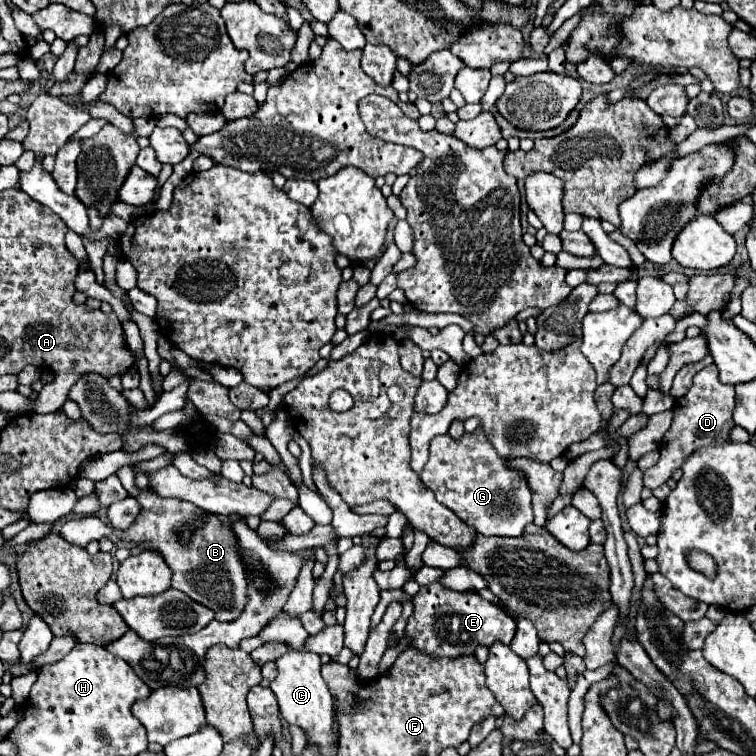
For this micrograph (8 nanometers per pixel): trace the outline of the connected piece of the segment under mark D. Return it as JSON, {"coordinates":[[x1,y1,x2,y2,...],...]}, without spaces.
{"coordinates":[[709,365,705,369,701,369,695,377,693,377,693,385,687,391,687,395,683,399,679,399,679,403,675,403,673,407,673,425,669,427,669,431,663,437,663,443,659,447,661,457,659,461,649,467,643,473,643,483,649,489,657,489,661,487,673,473,673,469,681,467,681,461,691,455,695,449,705,447,705,445,717,445,723,441,729,441,729,431,735,425,731,419,735,407,735,391,733,385,723,385,719,381,719,373,715,365]]}

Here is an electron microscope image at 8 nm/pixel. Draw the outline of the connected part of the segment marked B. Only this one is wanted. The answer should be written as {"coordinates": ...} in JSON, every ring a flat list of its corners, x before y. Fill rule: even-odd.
{"coordinates":[[131,467,119,469,117,477,121,479,121,483,129,491,129,495,139,499,141,513,139,513,137,521,129,529,119,531,119,529,107,527,101,519,97,519,93,515,77,517,77,519,69,519,67,523,63,523,63,527,59,531,61,537,69,543,75,543,77,547,87,547,89,541,101,541,103,537,107,537,113,543,131,541,135,545,141,545,143,549,153,549,165,559,165,563,173,571,173,579,171,579,173,589,183,591,193,601,213,609,217,621,237,619,245,607,247,581,245,581,245,565,239,557,239,541,237,541,237,535,233,533,231,525,223,523,215,513,197,509,197,505,193,505,193,503,187,503,181,499,161,499,151,491,135,489,135,483,133,483,135,475,133,475],[187,521,201,521,203,527,193,529,189,541,181,541,179,527,185,527]]}

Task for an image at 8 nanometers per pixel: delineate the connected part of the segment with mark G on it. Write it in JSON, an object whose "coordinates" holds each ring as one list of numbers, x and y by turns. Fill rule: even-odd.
{"coordinates":[[481,427,457,441,449,435,435,437,429,447,429,461,421,471,421,481,435,493,439,503,483,535,519,537,523,527,533,521,531,491,525,477,505,467,505,459,495,453]]}

